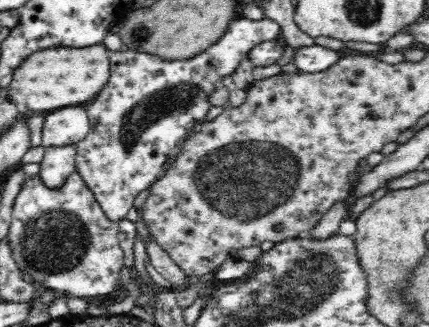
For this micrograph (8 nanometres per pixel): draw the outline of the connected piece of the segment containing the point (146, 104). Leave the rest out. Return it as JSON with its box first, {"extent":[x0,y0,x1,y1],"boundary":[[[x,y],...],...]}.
{"extent":[75,18,282,222],"boundary":[[[236,18],[229,25],[226,34],[202,54],[188,60],[172,60],[168,62],[156,55],[143,52],[110,53],[110,78],[104,90],[86,104],[90,130],[89,133],[75,144],[76,170],[85,180],[95,199],[99,202],[106,216],[113,222],[126,219],[128,210],[134,206],[136,196],[148,186],[154,184],[162,173],[162,166],[172,152],[177,142],[181,142],[193,124],[204,118],[208,112],[207,97],[217,88],[222,87],[222,78],[230,74],[242,60],[243,55],[252,50],[257,44],[274,40],[282,34],[278,22],[262,18]]]}

